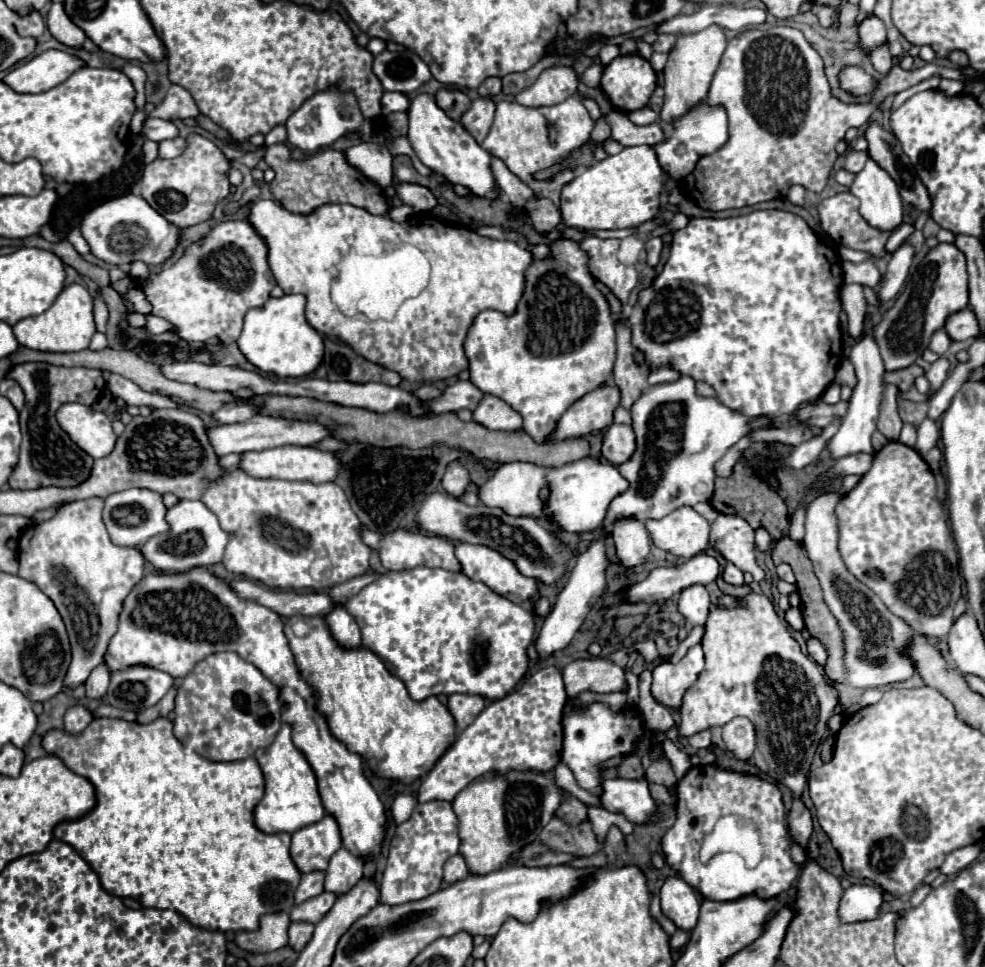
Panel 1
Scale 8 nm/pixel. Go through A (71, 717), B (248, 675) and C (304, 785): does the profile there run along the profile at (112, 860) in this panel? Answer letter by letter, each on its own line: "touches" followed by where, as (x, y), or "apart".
A: touches (80, 732)
B: touches (198, 752)
C: touches (260, 800)

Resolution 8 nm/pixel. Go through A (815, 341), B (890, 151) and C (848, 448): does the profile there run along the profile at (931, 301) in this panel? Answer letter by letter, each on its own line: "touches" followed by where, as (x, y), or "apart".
A: apart
B: apart
C: touches (878, 348)

